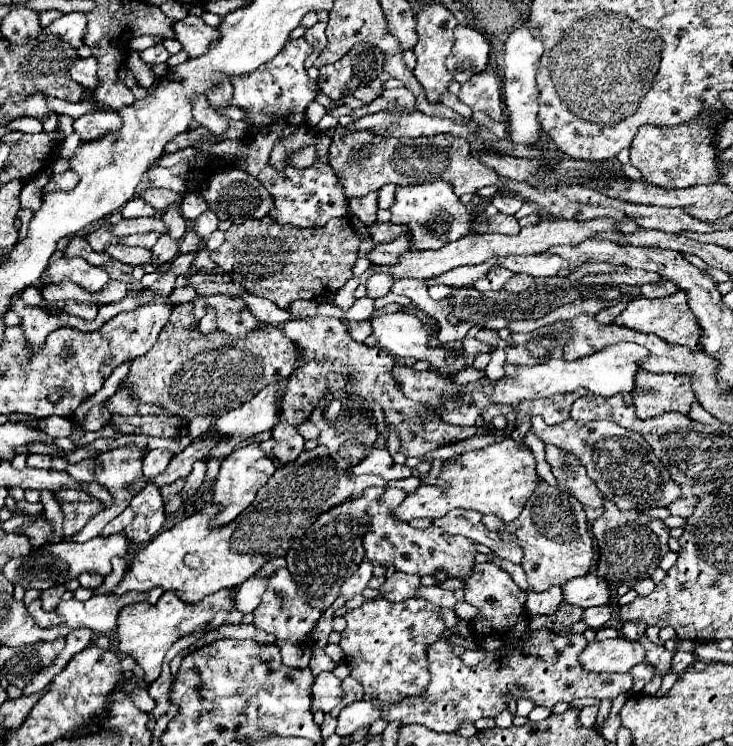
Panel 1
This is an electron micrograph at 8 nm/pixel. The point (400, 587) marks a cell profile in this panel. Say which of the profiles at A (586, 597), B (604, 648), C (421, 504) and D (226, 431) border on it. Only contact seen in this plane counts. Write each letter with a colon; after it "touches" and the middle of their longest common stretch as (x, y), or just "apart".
A: apart
B: apart
C: apart
D: apart

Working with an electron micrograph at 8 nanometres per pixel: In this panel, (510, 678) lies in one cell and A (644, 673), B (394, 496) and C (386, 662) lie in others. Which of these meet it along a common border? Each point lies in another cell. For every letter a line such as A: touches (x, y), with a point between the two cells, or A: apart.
A: touches (632, 680)
B: touches (472, 572)
C: touches (427, 682)

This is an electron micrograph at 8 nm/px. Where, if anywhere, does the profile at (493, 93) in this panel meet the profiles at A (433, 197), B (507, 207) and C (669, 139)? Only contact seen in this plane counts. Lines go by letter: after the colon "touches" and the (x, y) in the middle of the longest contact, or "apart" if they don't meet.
A: apart
B: apart
C: apart

